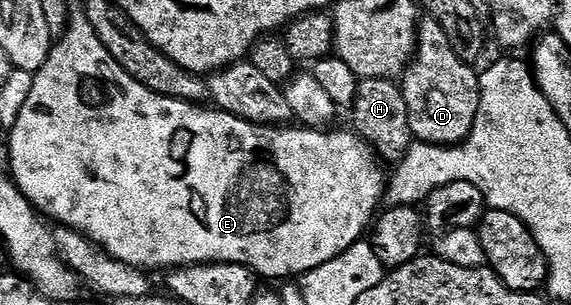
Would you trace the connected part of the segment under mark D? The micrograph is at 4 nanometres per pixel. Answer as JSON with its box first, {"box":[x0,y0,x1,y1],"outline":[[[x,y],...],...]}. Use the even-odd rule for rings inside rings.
{"box":[399,17,481,145],"outline":[[[425,17],[418,24],[417,50],[399,78],[403,99],[407,99],[407,119],[411,119],[411,131],[416,140],[426,141],[429,145],[460,145],[469,136],[481,98],[481,79],[478,70],[473,69],[476,68],[470,62],[455,55],[447,35],[443,35],[443,27],[439,27],[435,19]]]}

